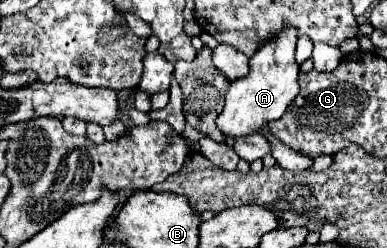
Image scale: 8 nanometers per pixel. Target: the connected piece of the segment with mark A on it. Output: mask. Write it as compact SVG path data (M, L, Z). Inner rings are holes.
M284 25L284 29L276 37L260 43L262 47L250 59L248 75L230 83L226 91L224 109L216 119L216 125L226 135L226 141L232 141L232 137L252 135L260 127L264 127L264 123L280 119L290 107L290 103L296 99L300 91L298 87L300 65L294 59L296 37L298 37L296 29L292 25Z

